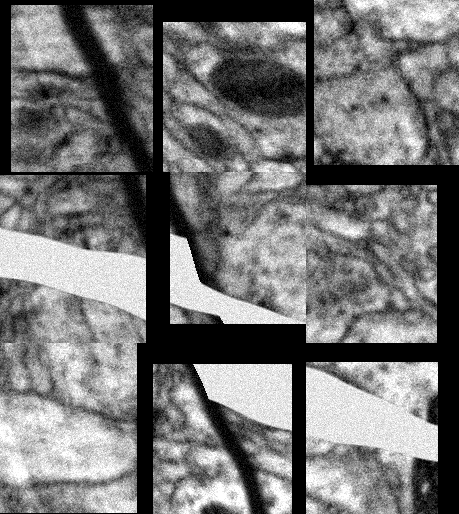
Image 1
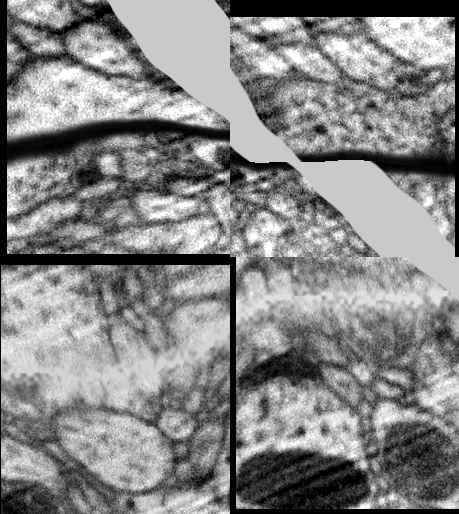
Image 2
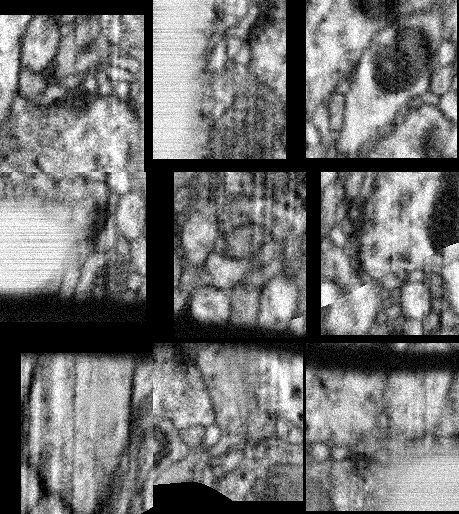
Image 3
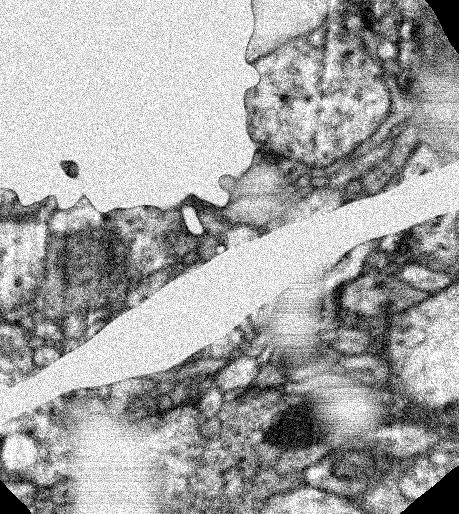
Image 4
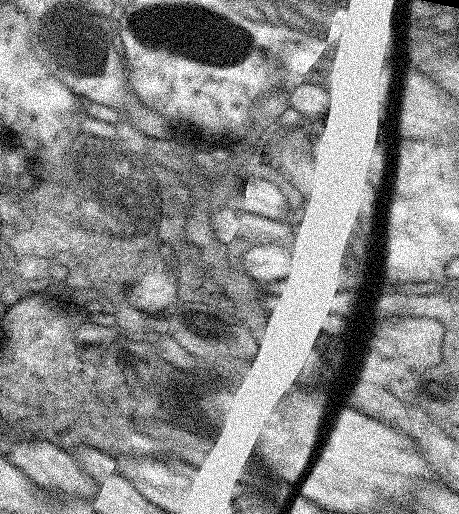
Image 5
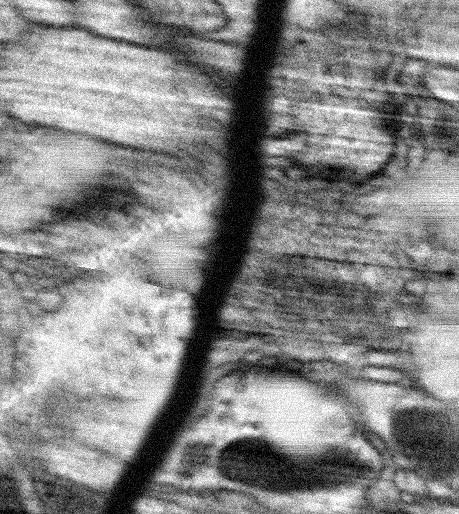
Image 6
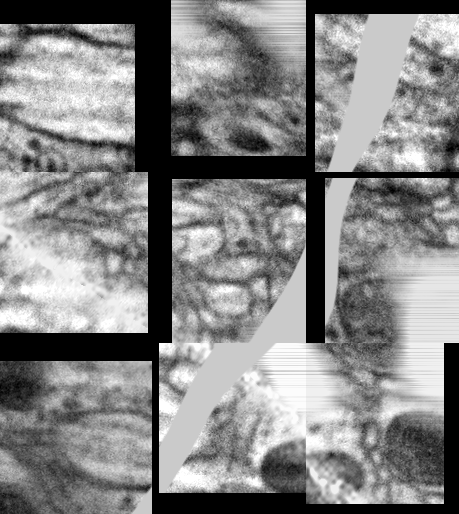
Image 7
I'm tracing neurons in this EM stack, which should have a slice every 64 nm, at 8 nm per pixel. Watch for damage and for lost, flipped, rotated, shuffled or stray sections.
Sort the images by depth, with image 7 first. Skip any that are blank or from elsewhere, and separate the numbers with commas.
7, 2, 5, 6, 3, 4, 1

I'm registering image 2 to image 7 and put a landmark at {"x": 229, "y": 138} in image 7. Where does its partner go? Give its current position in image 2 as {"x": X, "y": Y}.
{"x": 222, "y": 158}

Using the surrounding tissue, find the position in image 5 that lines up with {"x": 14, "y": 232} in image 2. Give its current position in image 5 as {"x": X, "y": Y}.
{"x": 411, "y": 301}

